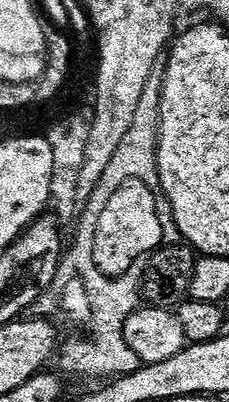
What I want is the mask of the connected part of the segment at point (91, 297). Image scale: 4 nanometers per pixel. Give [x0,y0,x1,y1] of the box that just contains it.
[52,75,162,379]

